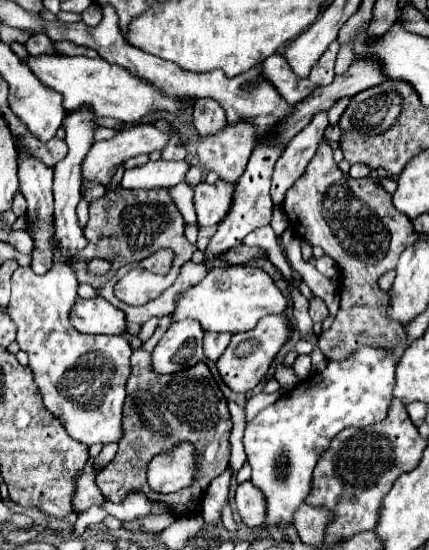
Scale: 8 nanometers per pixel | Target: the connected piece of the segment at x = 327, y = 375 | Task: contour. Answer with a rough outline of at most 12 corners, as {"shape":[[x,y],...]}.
{"shape":[[361,346],[247,424],[267,526],[293,522],[341,430],[387,418],[391,350]]}

